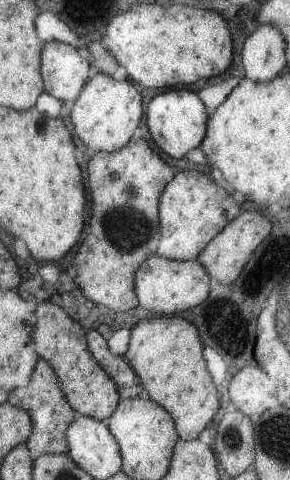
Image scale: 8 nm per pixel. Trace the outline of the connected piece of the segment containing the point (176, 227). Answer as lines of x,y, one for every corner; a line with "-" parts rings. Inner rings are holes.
191,170
175,171
159,198
160,238
155,255
168,260
195,260
209,240
239,213
238,205
213,176

